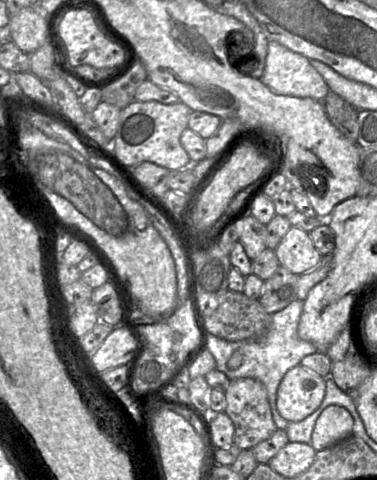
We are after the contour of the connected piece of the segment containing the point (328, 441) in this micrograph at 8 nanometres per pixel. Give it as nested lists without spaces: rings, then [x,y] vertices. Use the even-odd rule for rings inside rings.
[[[329,405],[316,420],[310,444],[316,451],[329,448],[352,436],[353,424],[353,417],[347,409]]]

